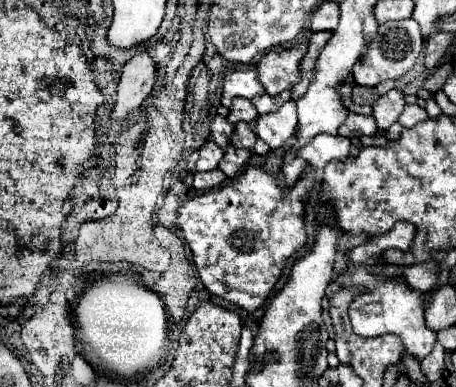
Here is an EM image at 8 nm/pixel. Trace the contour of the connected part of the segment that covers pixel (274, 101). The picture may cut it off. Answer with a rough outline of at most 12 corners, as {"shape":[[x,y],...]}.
{"shape":[[290,92],[278,96],[262,94],[252,98],[258,114],[272,114],[286,100]]}

